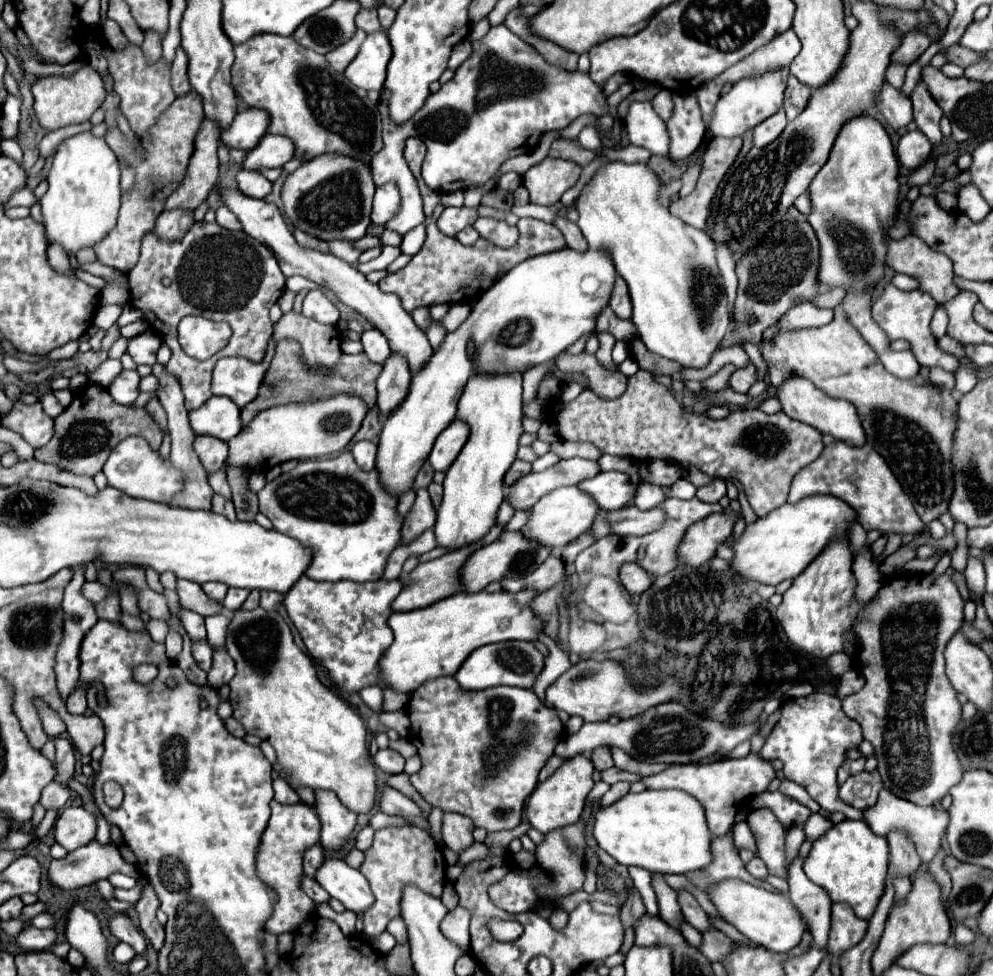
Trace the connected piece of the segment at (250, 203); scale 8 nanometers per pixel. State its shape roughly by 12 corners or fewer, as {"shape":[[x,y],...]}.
{"shape":[[216,188],[284,276],[304,276],[360,312],[406,356],[432,356],[426,334],[352,264],[302,248],[276,204]]}

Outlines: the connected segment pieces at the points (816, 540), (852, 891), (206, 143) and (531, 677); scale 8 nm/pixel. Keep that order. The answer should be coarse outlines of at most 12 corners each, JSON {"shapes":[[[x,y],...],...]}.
{"shapes":[[[784,504],[732,540],[736,582],[794,580],[854,510]],[[844,820],[804,872],[868,920],[886,888],[886,838]],[[204,118],[164,210],[194,210],[218,186],[220,128]],[[532,642],[476,648],[454,674],[462,690],[532,688],[544,656]]]}

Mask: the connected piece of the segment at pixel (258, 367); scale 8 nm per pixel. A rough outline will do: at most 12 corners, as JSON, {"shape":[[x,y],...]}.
{"shape":[[270,338],[262,362],[220,358],[212,372],[212,394],[236,406],[256,398],[274,357]]}

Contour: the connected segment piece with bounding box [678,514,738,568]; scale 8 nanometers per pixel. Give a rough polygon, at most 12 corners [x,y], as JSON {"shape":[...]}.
{"shape":[[710,514],[692,524],[678,560],[706,564],[732,534],[736,514]]}

